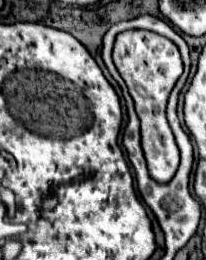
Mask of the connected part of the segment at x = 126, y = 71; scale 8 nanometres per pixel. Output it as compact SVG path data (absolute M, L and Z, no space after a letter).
M130 30L130 32L120 32L116 36L112 60L120 76L124 78L128 92L136 104L136 114L140 118L140 142L142 142L142 150L146 156L150 178L154 178L160 184L166 184L174 176L178 162L180 162L180 152L174 142L168 120L166 120L168 94L172 92L176 80L182 74L180 52L172 40L156 32Z

